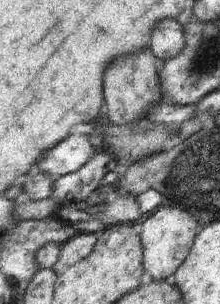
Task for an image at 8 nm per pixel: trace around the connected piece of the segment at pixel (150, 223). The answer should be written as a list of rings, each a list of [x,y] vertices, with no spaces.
[[[167,205],[166,207],[161,207],[158,211],[151,213],[142,220],[142,231],[141,231],[141,242],[145,255],[145,271],[148,269],[150,275],[158,281],[170,277],[178,269],[178,266],[186,259],[189,249],[192,245],[192,239],[196,235],[196,221],[182,209]]]

